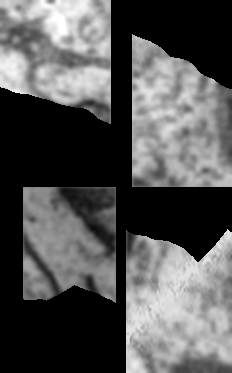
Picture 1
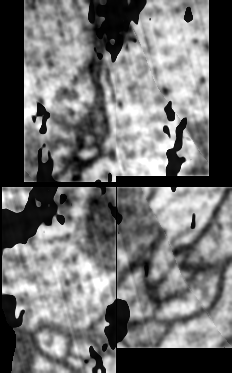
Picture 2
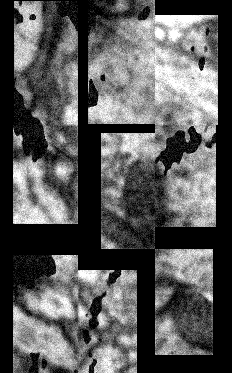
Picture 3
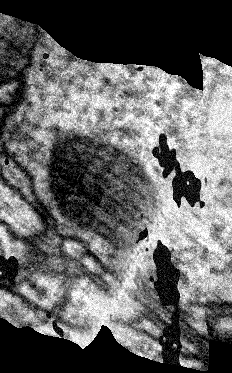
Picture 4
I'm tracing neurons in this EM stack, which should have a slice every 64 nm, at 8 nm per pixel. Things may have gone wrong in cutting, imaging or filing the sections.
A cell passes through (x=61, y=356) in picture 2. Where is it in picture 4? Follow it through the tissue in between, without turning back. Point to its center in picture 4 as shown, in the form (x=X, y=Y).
(x=5, y=95)

